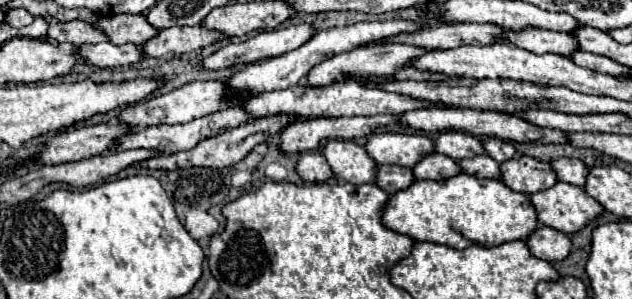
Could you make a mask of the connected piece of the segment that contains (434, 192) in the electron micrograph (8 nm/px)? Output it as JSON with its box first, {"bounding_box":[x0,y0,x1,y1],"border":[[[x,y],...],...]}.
{"bounding_box":[382,174,538,250],"border":[[[458,174],[454,178],[440,180],[440,182],[416,180],[408,190],[396,192],[394,196],[390,196],[382,220],[384,226],[414,238],[416,242],[434,242],[434,244],[444,244],[462,250],[468,248],[470,244],[500,246],[512,240],[526,240],[536,230],[538,214],[526,194],[510,190],[502,180],[482,180],[470,174]]]}

